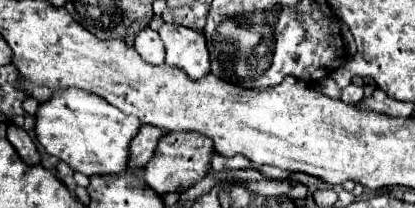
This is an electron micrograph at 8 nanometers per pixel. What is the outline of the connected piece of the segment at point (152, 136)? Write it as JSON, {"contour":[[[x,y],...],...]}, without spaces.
{"contour":[[[142,125],[138,137],[134,137],[130,147],[130,161],[134,161],[134,165],[146,165],[154,157],[158,141],[164,133],[164,129],[158,129],[154,125]]]}

